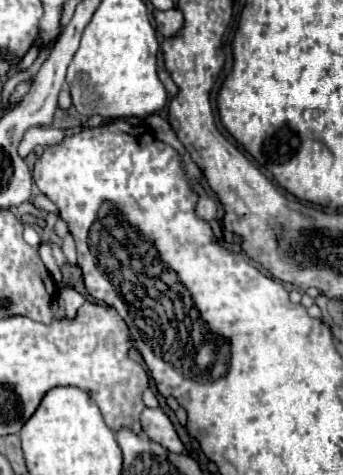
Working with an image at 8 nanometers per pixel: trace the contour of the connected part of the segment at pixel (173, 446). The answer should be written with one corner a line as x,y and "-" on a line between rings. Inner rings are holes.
146,407
146,409
142,411
140,419
142,419
142,429
144,429
144,433
146,433
152,441
160,443
164,449
168,449
168,451
172,451
172,453
182,453
182,451
184,451
184,445
182,445
178,433
176,433
176,429
174,429
170,417
168,417
160,407
156,407
156,409
148,409
148,407

